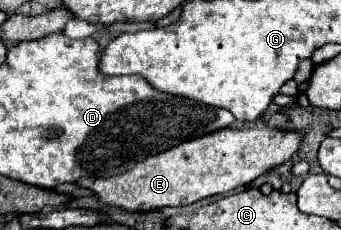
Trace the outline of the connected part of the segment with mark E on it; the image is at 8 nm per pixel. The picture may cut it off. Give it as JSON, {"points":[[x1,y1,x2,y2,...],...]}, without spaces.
{"points":[[222,128,196,140,188,140,162,154,138,162,132,170,112,178,84,178,78,184,96,192,104,204,126,210,150,210,164,206,186,206,202,198,224,194,250,184,254,178,288,162,302,144,300,132,282,128]]}

